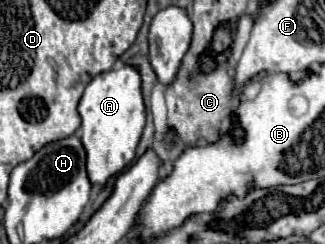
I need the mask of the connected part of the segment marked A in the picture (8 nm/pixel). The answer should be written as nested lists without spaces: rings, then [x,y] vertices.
[[[121,64],[117,68],[97,74],[83,92],[83,98],[79,102],[79,114],[79,136],[87,150],[89,180],[93,184],[105,184],[109,178],[125,170],[125,166],[135,160],[135,148],[145,126],[145,102],[141,92],[139,68],[131,64]]]

